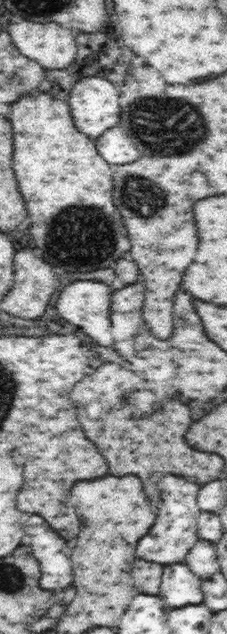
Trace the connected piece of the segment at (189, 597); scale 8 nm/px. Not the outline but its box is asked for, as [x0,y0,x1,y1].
[161,564,204,609]

